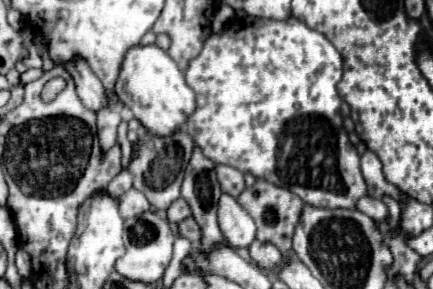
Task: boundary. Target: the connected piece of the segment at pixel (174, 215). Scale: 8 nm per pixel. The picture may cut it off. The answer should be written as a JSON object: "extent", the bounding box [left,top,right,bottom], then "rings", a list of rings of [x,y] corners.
{"extent":[168,198,192,222],"rings":[[[178,198],[170,208],[168,208],[168,220],[170,222],[180,222],[184,218],[188,218],[192,214],[192,210],[188,208],[188,202],[184,198]]]}

